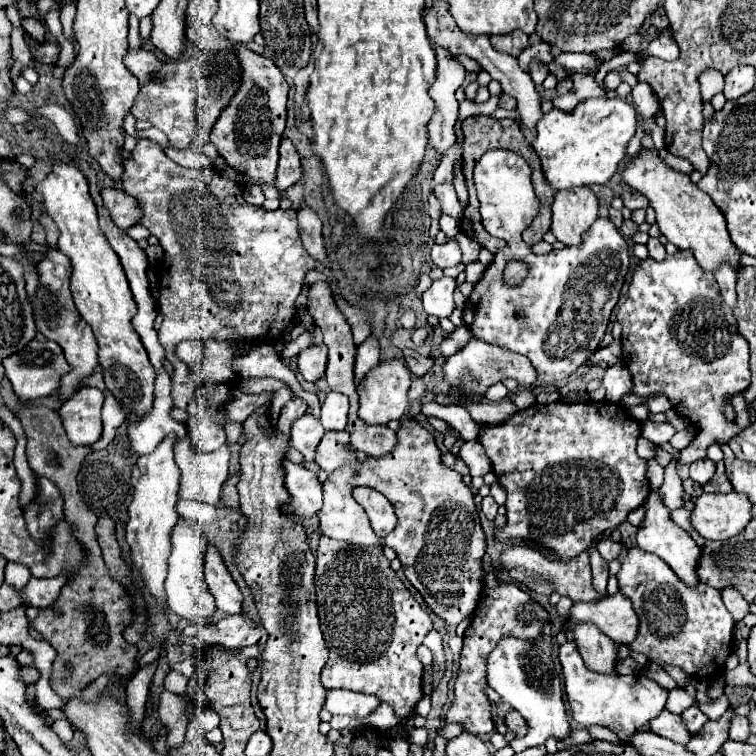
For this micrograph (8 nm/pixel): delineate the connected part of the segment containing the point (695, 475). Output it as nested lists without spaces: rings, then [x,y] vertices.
[[[702,458],[690,464],[690,478],[698,484],[706,484],[714,476],[714,462],[710,458]]]

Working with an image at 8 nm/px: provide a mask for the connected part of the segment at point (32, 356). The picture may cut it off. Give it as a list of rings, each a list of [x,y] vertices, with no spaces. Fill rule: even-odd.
[[[32,340],[18,354],[12,354],[12,356],[4,358],[2,364],[6,368],[6,376],[12,382],[14,392],[18,394],[18,398],[22,402],[30,402],[30,400],[36,400],[40,396],[52,394],[54,390],[58,390],[60,378],[70,370],[60,346],[56,342],[50,342],[50,340]]]

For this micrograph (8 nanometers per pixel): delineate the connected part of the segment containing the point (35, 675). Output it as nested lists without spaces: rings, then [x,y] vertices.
[[[20,666],[20,680],[26,684],[26,686],[30,686],[30,684],[36,684],[38,682],[38,678],[40,678],[40,672],[36,670],[36,668],[28,668],[28,666]]]

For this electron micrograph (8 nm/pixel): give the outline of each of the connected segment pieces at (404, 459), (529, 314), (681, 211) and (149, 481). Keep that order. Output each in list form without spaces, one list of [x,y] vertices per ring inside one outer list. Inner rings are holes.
[[[406,418],[402,420],[400,430],[396,434],[398,434],[398,444],[396,444],[396,450],[392,450],[392,454],[386,454],[384,458],[364,458],[358,462],[358,466],[354,464],[340,466],[340,470],[334,470],[332,474],[328,474],[324,482],[324,506],[318,512],[320,530],[324,536],[338,538],[354,546],[372,546],[372,544],[382,542],[384,546],[392,548],[402,562],[408,582],[422,594],[422,598],[432,608],[432,612],[440,616],[442,620],[446,620],[448,624],[458,626],[466,616],[472,616],[472,612],[476,610],[476,602],[480,600],[482,586],[484,586],[482,584],[482,556],[486,554],[488,544],[480,526],[472,492],[462,482],[462,476],[456,470],[450,470],[442,464],[440,450],[434,442],[434,434],[428,428]],[[356,486],[370,486],[382,492],[394,504],[398,524],[386,538],[376,536],[368,522],[368,516],[350,496]]]
[[[598,218],[588,234],[584,234],[580,246],[552,250],[546,256],[536,256],[526,242],[512,242],[496,254],[492,266],[486,268],[484,276],[476,284],[464,308],[464,322],[476,338],[524,354],[532,362],[538,380],[546,384],[552,384],[554,380],[564,380],[600,348],[600,342],[608,328],[610,312],[618,302],[628,264],[628,244],[608,218]],[[510,260],[520,260],[528,266],[528,276],[518,286],[510,286],[504,280],[504,268]]]
[[[642,148],[634,158],[626,162],[626,168],[622,170],[622,180],[648,198],[650,206],[656,212],[656,224],[660,232],[668,238],[668,242],[676,244],[678,248],[690,248],[704,270],[714,272],[720,262],[730,262],[734,268],[738,268],[740,252],[734,248],[726,230],[726,220],[714,206],[712,198],[704,194],[690,180],[688,174],[670,168],[660,158],[658,150]]]
[[[172,434],[168,438],[164,438],[164,442],[160,442],[160,446],[152,452],[146,454],[144,458],[138,458],[134,470],[132,470],[132,486],[134,486],[134,500],[128,506],[128,514],[130,520],[126,524],[126,542],[132,548],[132,560],[138,566],[144,584],[148,586],[148,590],[154,594],[158,604],[166,602],[166,594],[164,594],[164,578],[166,578],[166,560],[170,556],[170,532],[178,522],[178,512],[176,512],[176,500],[178,500],[178,482],[180,482],[180,468],[174,462],[174,448],[176,438],[172,438]]]

